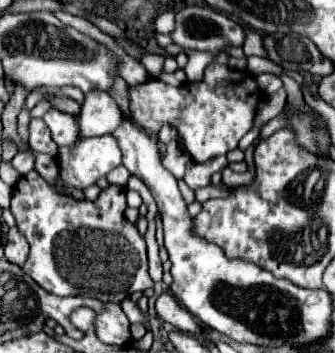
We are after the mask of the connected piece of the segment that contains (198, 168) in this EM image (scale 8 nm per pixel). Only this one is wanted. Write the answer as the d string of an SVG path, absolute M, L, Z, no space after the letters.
M218 157L218 159L212 159L208 163L194 163L192 167L186 169L186 175L184 175L184 181L190 189L202 189L202 187L208 187L212 185L210 183L210 177L212 173L224 169L228 165L226 157Z

